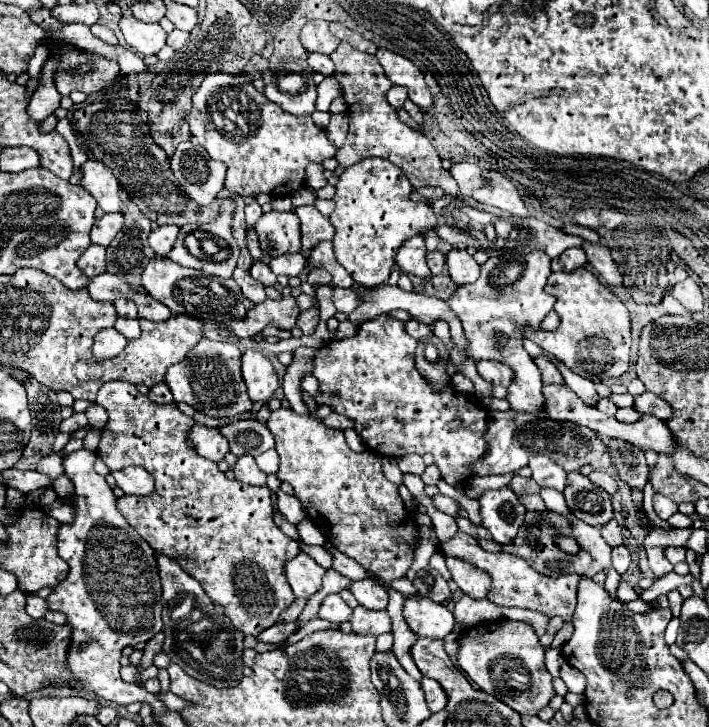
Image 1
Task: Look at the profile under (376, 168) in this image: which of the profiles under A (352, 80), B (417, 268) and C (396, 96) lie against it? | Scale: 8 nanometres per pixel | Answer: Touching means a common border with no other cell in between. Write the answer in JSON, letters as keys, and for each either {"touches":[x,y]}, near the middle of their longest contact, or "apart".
{"A":{"touches":[388,161]},"B":{"touches":[403,244]},"C":"apart"}

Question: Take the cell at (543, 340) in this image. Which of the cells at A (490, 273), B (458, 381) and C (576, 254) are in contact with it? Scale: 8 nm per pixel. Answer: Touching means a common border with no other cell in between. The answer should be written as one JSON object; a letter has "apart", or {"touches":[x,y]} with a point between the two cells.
{"A":{"touches":[548,292]},"B":"apart","C":{"touches":[573,269]}}

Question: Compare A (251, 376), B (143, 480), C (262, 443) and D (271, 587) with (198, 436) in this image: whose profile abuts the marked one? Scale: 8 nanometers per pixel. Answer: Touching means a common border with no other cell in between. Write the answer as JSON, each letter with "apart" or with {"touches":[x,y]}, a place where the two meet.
{"A":"apart","B":"apart","C":{"touches":[226,438]},"D":{"touches":[205,457]}}

